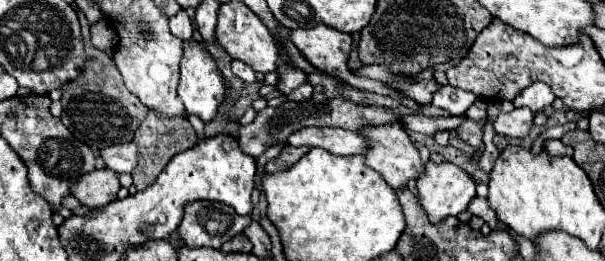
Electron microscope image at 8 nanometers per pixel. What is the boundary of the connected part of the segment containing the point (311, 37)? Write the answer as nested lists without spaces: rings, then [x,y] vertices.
[[[318,24],[318,26],[314,26],[314,28],[298,28],[298,30],[292,30],[292,32],[290,32],[290,38],[292,38],[294,46],[296,46],[296,48],[304,54],[304,58],[306,58],[310,64],[314,64],[316,68],[326,70],[326,72],[334,72],[340,80],[344,80],[344,82],[352,84],[352,86],[356,89],[390,96],[413,110],[417,110],[419,108],[417,102],[411,98],[398,94],[398,92],[392,90],[392,88],[386,86],[384,83],[367,77],[356,76],[348,70],[348,66],[346,66],[346,58],[348,58],[348,56],[346,56],[346,52],[350,54],[350,48],[352,48],[352,36],[350,36],[350,34],[340,32],[340,30],[334,30],[334,28],[326,26],[326,24]]]

